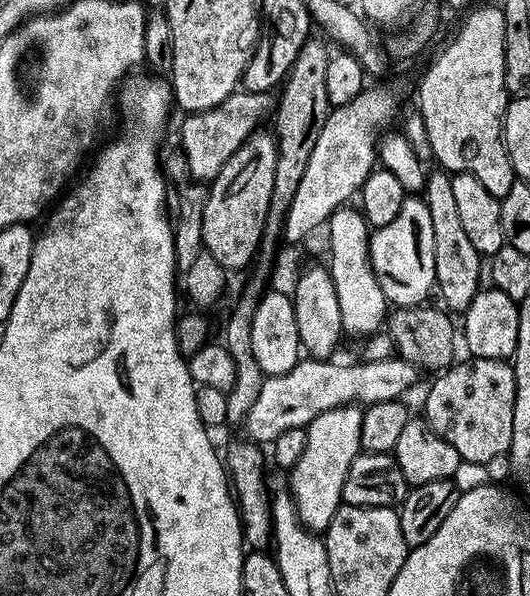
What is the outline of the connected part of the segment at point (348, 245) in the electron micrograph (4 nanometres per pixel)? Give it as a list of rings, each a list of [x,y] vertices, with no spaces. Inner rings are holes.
[[[356,206],[339,208],[327,222],[328,248],[332,257],[326,261],[328,272],[338,290],[338,310],[342,310],[342,326],[350,337],[367,338],[385,327],[390,305],[368,257],[368,237],[370,225],[364,219],[363,211]]]

